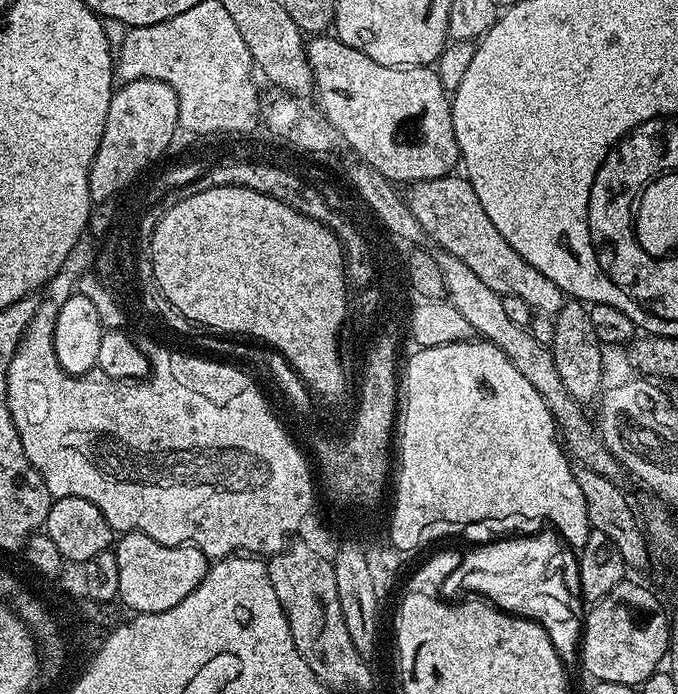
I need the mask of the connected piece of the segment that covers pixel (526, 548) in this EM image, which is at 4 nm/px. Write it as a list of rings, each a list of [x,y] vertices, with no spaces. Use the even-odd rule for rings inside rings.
[[[543,530],[536,535],[513,535],[491,540],[468,550],[456,568],[456,584],[462,591],[468,592],[464,594],[479,594],[487,603],[495,604],[504,612],[533,620],[546,630],[554,650],[565,665],[575,665],[580,659],[582,612],[576,609],[577,597],[574,592],[572,597],[568,589],[563,539],[555,531]]]

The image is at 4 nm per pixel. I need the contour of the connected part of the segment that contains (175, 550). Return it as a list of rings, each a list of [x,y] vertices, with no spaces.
[[[139,530],[123,533],[115,541],[114,551],[118,560],[118,600],[132,614],[151,614],[178,606],[178,602],[202,582],[210,567],[209,557],[204,556],[195,543],[166,546],[154,542],[148,533]]]

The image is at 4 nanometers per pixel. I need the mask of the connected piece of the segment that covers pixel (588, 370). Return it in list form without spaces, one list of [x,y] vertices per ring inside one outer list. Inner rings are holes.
[[[569,299],[560,312],[554,316],[554,342],[550,346],[554,364],[566,390],[584,406],[590,405],[601,395],[605,387],[604,352],[605,345],[600,343],[598,334],[594,334],[594,325],[590,322],[588,308],[581,301]]]

